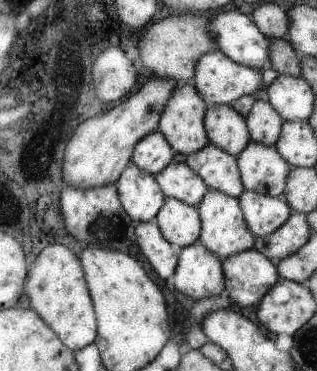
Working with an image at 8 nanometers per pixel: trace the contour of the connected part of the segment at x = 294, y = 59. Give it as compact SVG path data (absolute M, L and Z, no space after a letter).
M286 38L268 39L267 66L275 70L278 75L291 77L301 76L300 56L290 45Z

